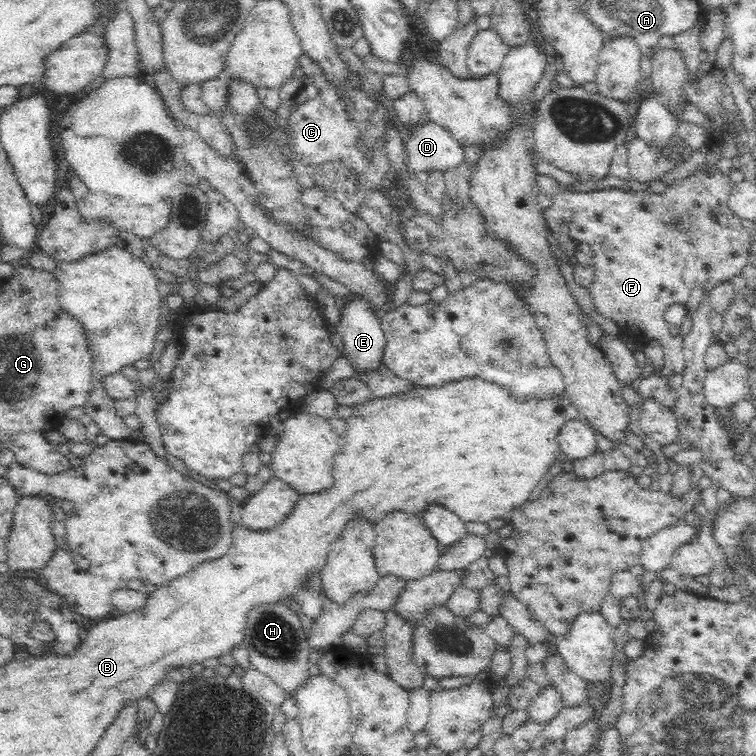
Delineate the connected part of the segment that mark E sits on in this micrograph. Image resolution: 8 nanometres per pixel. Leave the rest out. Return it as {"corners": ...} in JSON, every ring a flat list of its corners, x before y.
{"corners":[[355,295,352,302,340,309,340,324,337,333,342,336,343,344,340,348,341,354,346,357,350,366,354,369,355,377,370,375,373,371,381,368,383,364,382,356,387,347,387,341,382,331,381,325,370,309,368,301]]}

